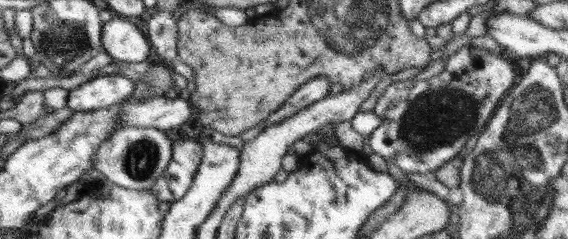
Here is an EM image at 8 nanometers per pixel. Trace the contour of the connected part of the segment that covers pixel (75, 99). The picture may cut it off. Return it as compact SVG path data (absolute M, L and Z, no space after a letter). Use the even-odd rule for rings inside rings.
M122 73L94 77L90 82L69 90L67 107L75 112L112 107L131 97L134 88L134 81Z

